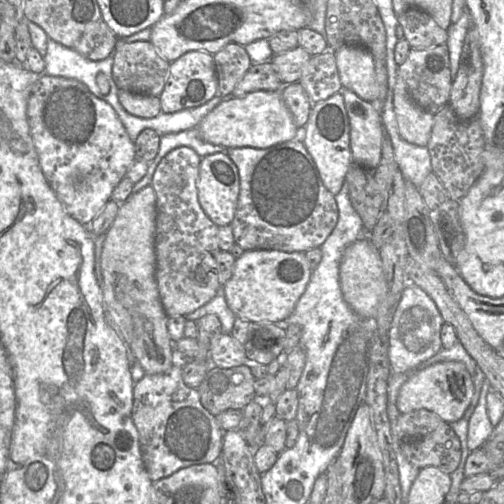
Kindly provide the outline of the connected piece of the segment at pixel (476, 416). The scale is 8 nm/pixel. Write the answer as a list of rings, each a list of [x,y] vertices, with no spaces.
[[[484,380],[479,401],[469,419],[468,424],[467,444],[470,451],[480,448],[490,438],[494,428],[488,418],[486,408],[488,390],[489,383]]]

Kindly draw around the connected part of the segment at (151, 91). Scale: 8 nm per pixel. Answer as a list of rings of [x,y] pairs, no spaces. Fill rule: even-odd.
[[[118,38],[113,55],[112,77],[120,90],[159,97],[165,85],[170,62],[160,55],[150,41],[128,43]]]

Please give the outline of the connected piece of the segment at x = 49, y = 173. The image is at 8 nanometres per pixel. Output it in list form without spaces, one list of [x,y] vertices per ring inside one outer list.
[[[45,73],[35,78],[27,104],[27,121],[44,177],[64,210],[88,227],[111,199],[113,190],[126,177],[129,166],[135,160],[134,143],[122,122],[113,107],[92,94],[83,83]]]

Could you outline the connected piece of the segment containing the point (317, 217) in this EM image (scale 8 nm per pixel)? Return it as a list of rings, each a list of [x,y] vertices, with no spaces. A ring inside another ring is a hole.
[[[300,138],[268,148],[228,148],[224,153],[236,165],[239,173],[237,208],[230,224],[234,243],[244,251],[273,249],[284,252],[305,252],[324,243],[337,223],[338,207],[335,196],[324,186],[315,162]]]

